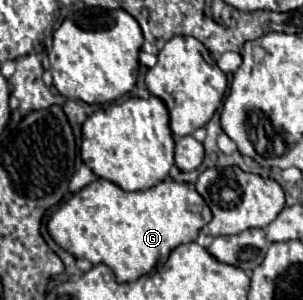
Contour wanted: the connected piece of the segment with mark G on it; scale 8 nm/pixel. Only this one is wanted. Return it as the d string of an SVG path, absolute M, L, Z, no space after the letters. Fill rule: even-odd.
M96 179L86 185L82 191L74 193L48 221L48 231L52 239L72 253L76 259L88 259L94 265L108 265L120 283L136 281L138 277L150 273L158 265L164 265L172 253L182 243L196 241L200 229L212 219L212 211L206 201L200 197L196 189L190 189L186 183L176 183L172 179L164 179L162 183L146 189L128 193L106 179Z

